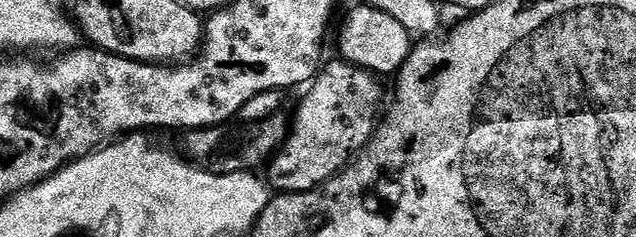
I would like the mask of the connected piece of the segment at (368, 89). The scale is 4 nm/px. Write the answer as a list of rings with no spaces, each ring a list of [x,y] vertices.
[[[325,62],[305,90],[309,91],[296,111],[296,119],[294,115],[291,120],[288,139],[267,164],[267,182],[277,192],[295,193],[321,187],[353,162],[376,134],[382,107],[380,111],[380,87],[373,72],[352,63],[335,62]]]

